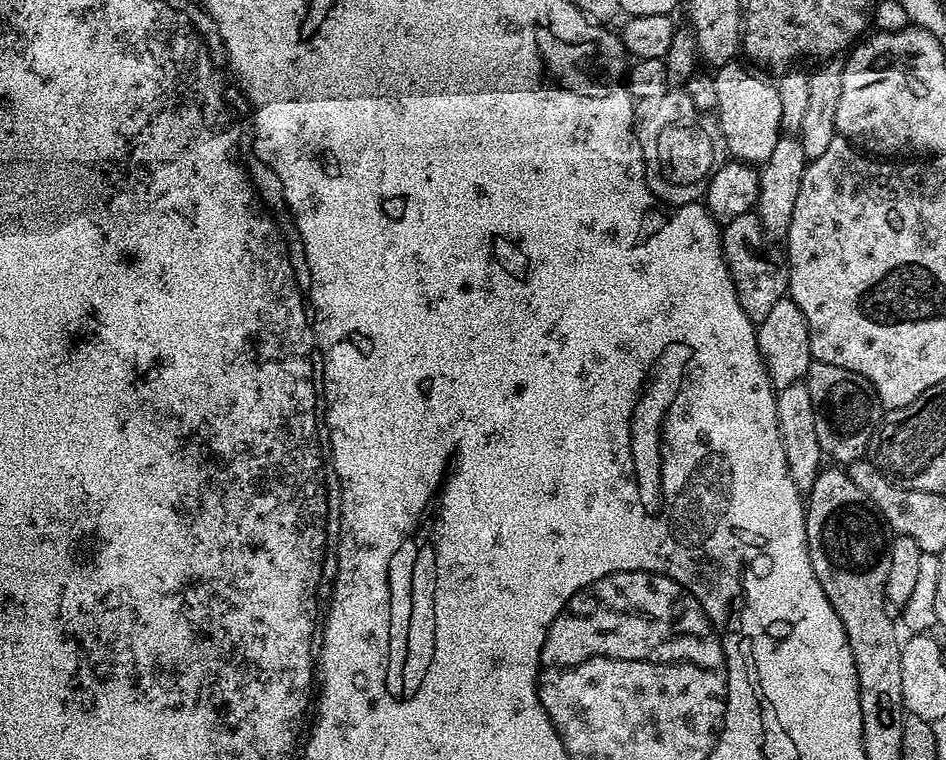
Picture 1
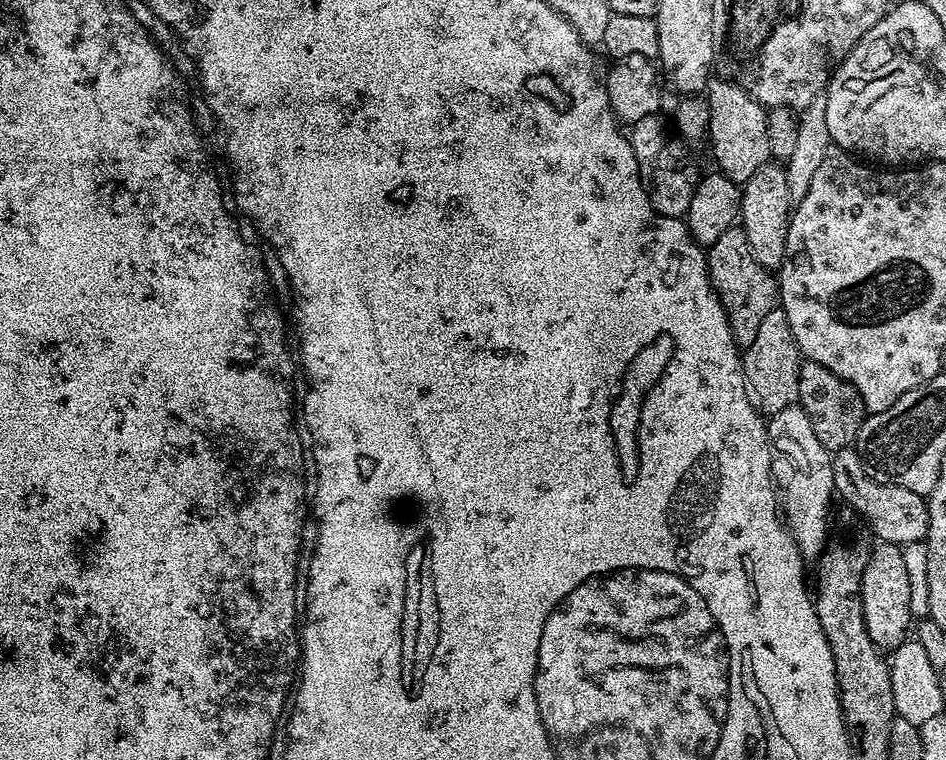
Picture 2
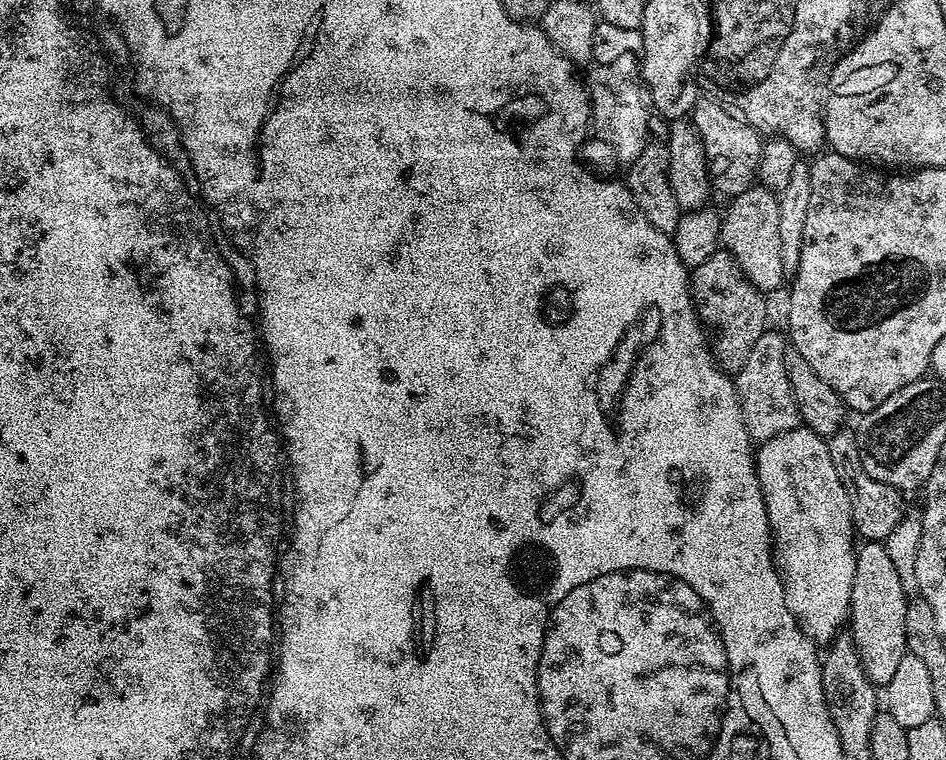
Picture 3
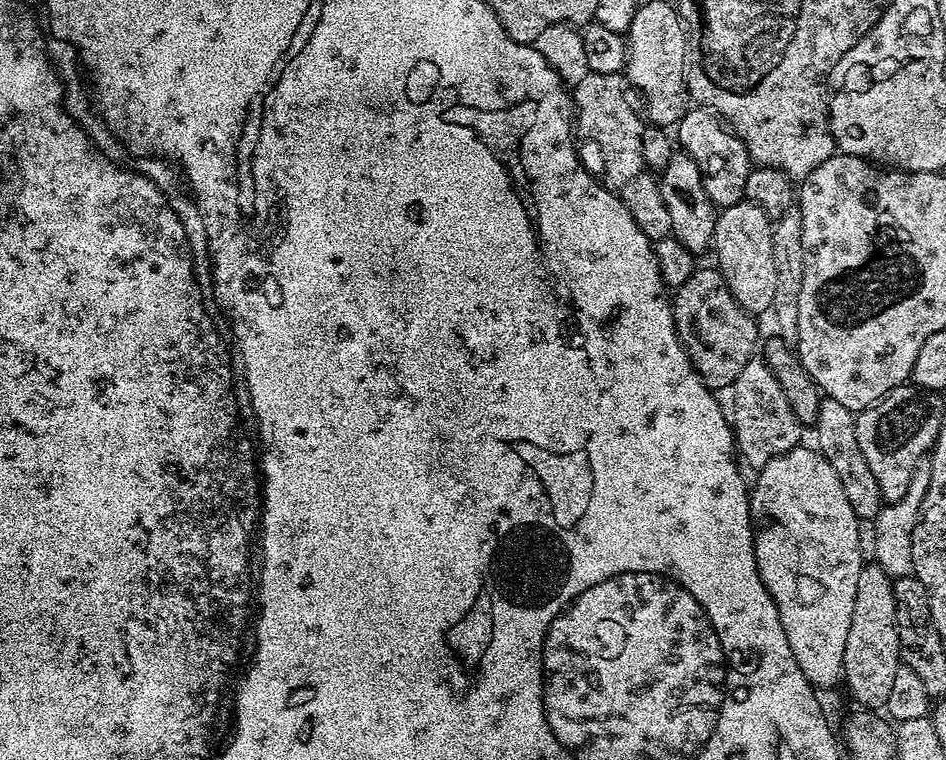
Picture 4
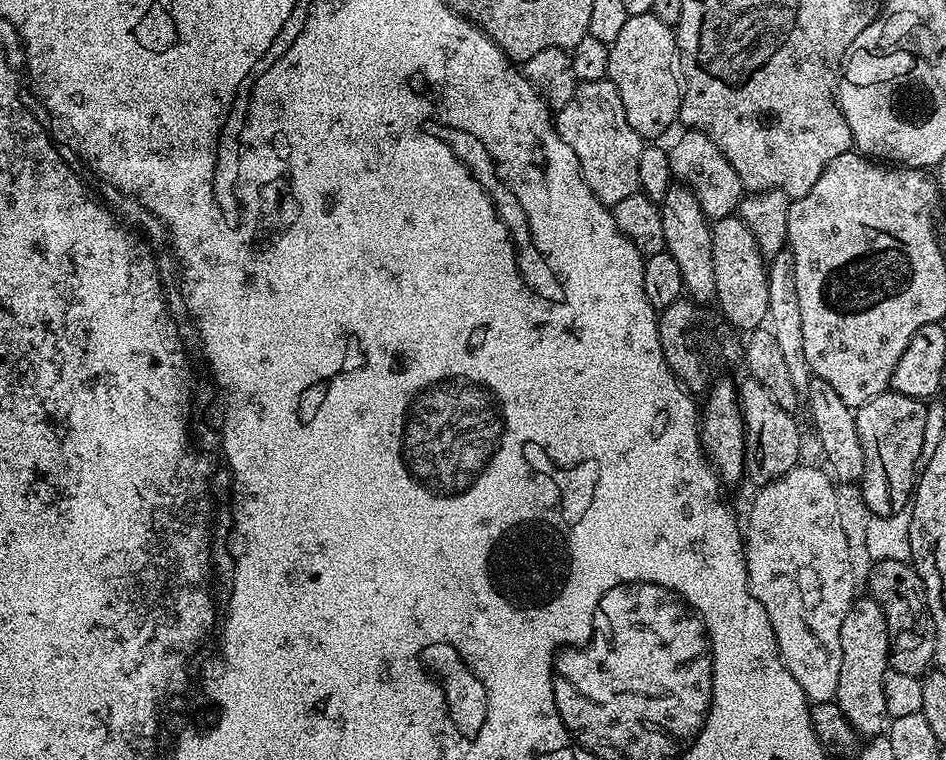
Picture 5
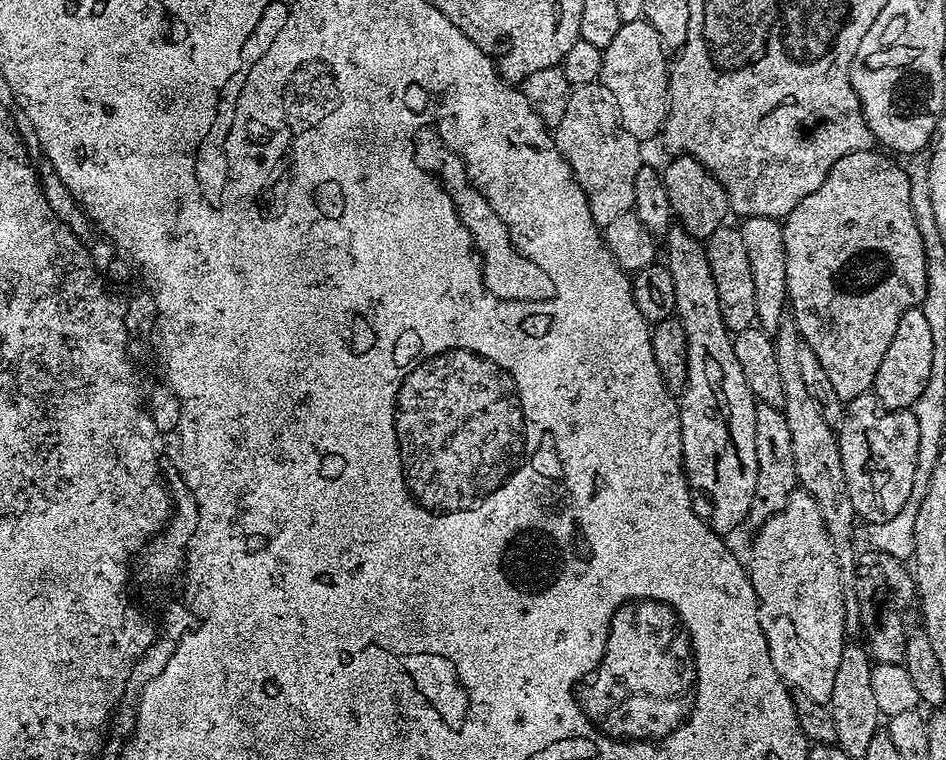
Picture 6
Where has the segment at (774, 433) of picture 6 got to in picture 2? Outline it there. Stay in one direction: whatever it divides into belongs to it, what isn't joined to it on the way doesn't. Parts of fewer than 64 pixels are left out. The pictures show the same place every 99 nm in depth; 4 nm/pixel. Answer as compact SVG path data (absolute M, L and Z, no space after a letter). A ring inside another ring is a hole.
M777 306L762 318L762 326L758 326L758 338L743 349L744 382L757 409L765 417L778 414L778 410L793 407L799 401L798 370L801 355L798 342L788 325L783 308Z

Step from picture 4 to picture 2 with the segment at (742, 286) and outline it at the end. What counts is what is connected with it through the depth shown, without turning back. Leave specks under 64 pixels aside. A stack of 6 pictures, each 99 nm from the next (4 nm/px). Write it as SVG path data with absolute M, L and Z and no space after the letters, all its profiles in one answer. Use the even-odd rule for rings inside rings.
M769 162L758 166L750 178L743 181L740 194L739 223L746 234L746 242L750 242L750 250L754 258L766 269L779 269L786 254L786 234L794 202L790 198L790 190L786 186L784 164Z

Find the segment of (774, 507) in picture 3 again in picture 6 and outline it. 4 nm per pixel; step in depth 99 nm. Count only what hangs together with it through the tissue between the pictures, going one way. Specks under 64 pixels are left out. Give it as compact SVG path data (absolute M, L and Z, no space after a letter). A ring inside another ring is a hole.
M803 490L792 493L788 504L778 514L774 514L765 524L759 525L756 537L752 540L752 564L750 563L750 575L752 585L756 591L756 597L760 599L760 621L762 630L766 634L766 642L770 650L770 662L774 662L774 670L784 679L789 689L799 690L802 694L810 694L814 702L828 704L834 694L834 678L838 674L838 662L842 662L842 650L846 643L844 630L844 593L846 591L845 581L840 579L840 564L836 561L836 548L832 545L832 539L826 528L826 522L822 518L822 510L815 498Z

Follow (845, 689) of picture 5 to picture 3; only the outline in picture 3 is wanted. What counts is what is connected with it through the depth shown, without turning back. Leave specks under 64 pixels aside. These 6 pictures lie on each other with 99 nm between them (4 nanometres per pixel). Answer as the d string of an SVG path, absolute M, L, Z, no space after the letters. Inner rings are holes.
M878 540L861 543L856 549L854 586L850 594L850 635L860 655L866 674L877 686L886 686L898 670L898 662L909 655L906 642L906 606L910 596L894 570L886 546Z

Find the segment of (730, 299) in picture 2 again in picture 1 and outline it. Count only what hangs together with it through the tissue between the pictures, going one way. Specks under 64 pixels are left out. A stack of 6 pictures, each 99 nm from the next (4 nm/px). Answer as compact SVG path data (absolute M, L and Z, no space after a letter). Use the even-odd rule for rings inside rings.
M755 211L738 214L738 218L727 221L722 228L720 245L742 310L746 310L753 322L764 320L770 309L788 296L788 257L785 249L773 243Z

